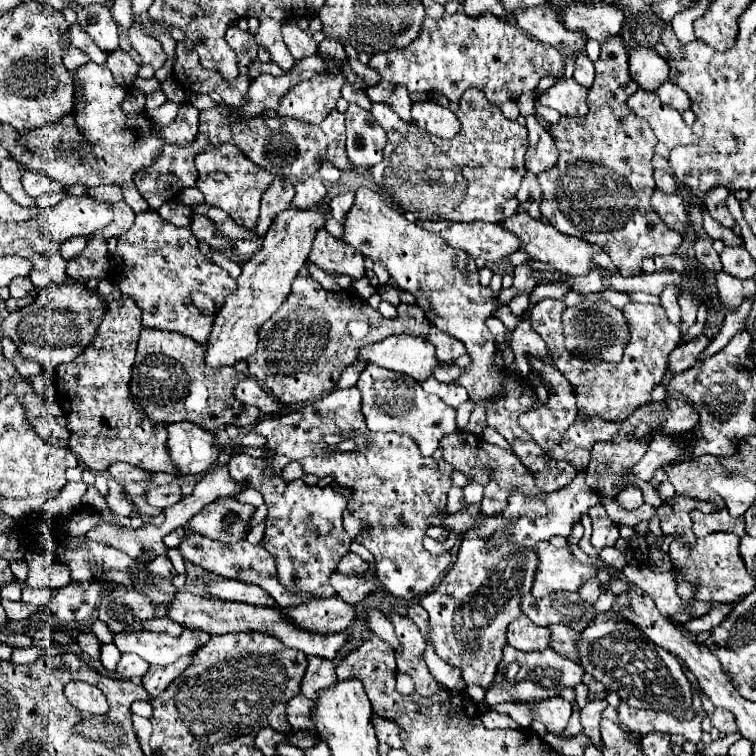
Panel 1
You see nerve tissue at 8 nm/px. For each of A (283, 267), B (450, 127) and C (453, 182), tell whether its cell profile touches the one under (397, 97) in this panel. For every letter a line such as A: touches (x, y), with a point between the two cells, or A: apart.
A: apart
B: touches (410, 113)
C: touches (393, 111)

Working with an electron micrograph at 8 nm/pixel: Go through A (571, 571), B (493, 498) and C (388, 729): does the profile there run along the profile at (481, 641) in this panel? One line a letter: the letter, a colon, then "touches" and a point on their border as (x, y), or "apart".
A: touches (537, 568)
B: touches (492, 515)
C: apart

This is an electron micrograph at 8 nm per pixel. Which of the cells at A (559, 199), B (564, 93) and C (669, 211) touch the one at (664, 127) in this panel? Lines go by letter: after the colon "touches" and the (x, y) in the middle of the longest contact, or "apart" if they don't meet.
A: touches (641, 116)
B: apart
C: apart

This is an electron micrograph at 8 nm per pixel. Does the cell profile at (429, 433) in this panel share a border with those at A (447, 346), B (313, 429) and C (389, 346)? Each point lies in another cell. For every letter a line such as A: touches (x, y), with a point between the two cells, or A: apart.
A: apart
B: touches (388, 431)
C: touches (394, 371)

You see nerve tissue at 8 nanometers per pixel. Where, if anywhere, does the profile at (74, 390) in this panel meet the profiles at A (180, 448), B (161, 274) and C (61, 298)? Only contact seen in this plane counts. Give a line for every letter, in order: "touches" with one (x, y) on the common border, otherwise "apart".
A: touches (169, 450)
B: touches (137, 307)
C: touches (90, 343)

